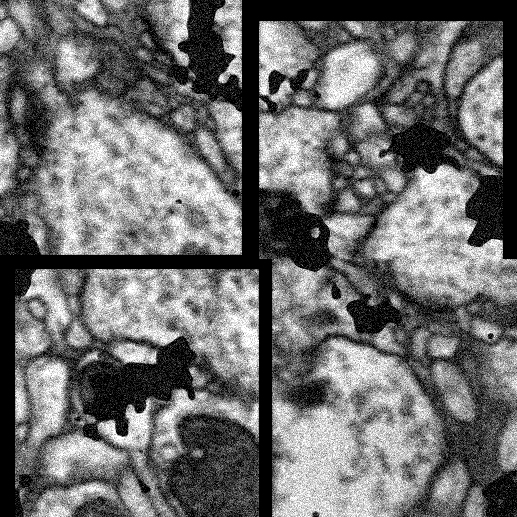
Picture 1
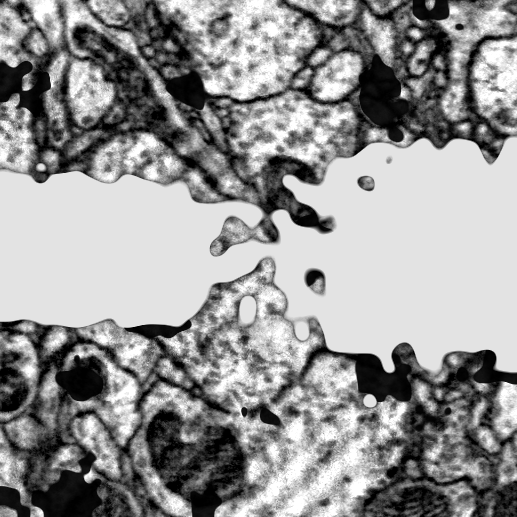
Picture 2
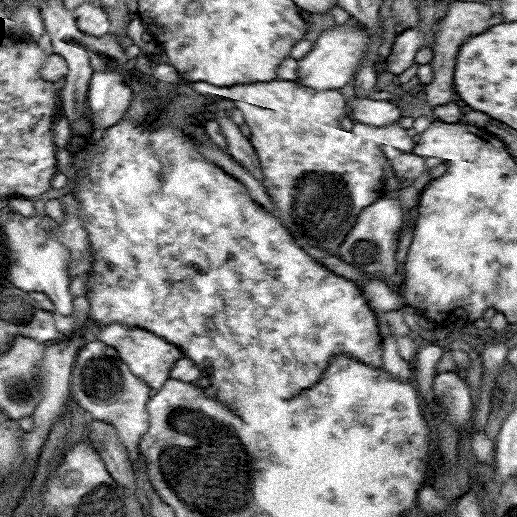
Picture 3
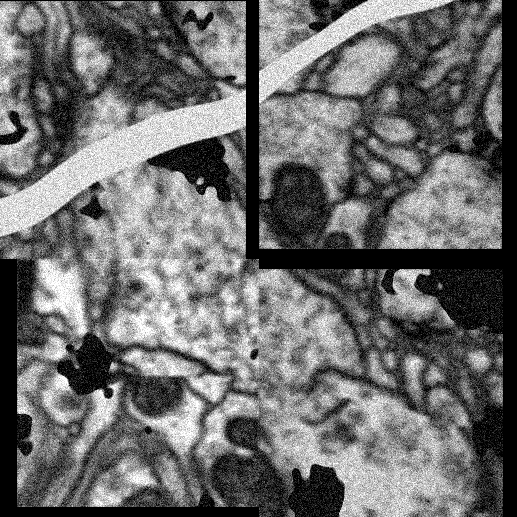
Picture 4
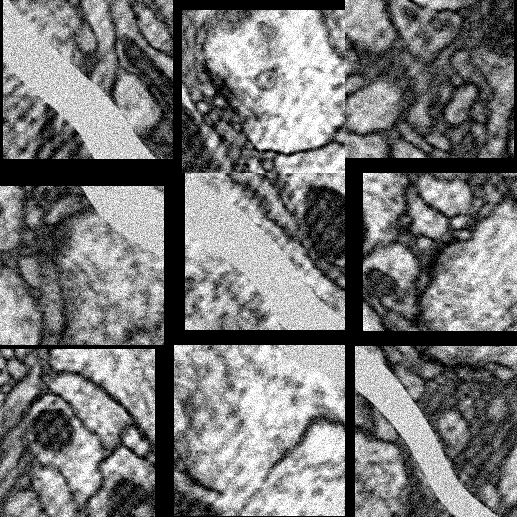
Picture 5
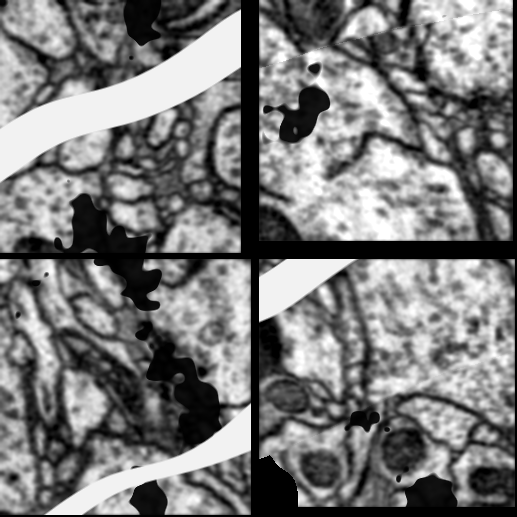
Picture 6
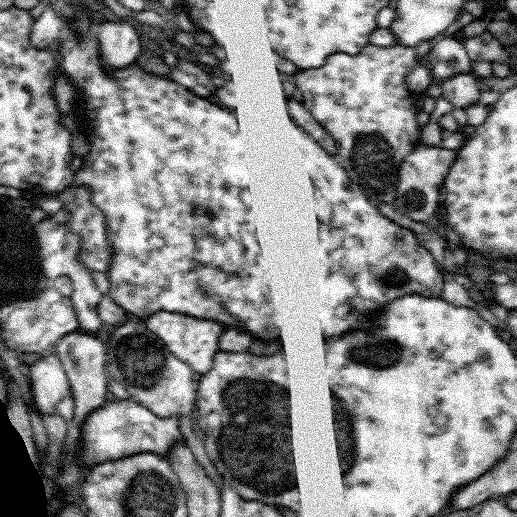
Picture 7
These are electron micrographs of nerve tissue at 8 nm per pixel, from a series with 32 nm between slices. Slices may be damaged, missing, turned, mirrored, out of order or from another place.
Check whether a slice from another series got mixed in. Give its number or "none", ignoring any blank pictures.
none

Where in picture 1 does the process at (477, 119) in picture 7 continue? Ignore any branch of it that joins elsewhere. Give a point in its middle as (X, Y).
(395, 180)

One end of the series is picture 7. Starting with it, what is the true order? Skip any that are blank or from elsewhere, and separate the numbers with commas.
7, 1, 4, 3, 6, 5, 2

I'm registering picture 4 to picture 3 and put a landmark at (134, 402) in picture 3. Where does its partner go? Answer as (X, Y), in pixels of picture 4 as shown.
(189, 414)

